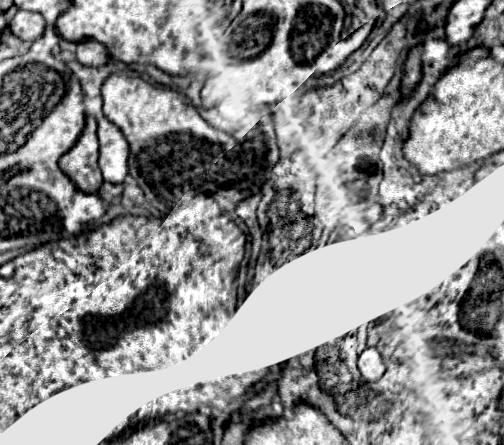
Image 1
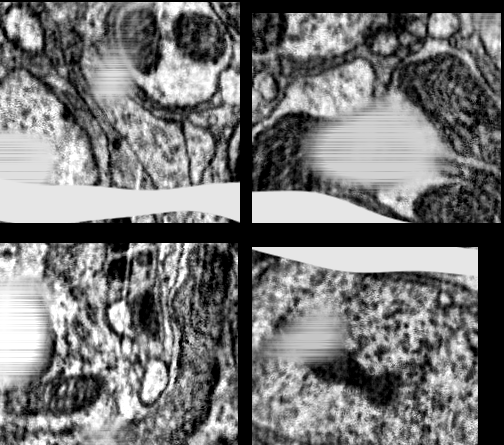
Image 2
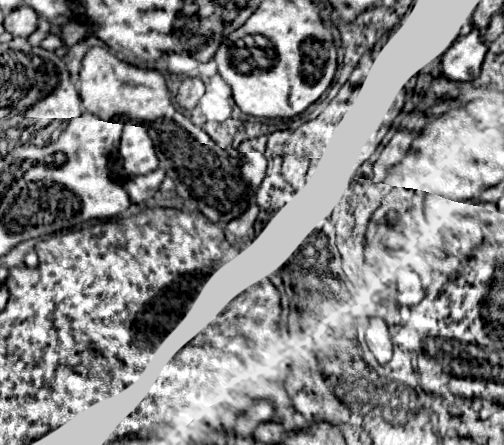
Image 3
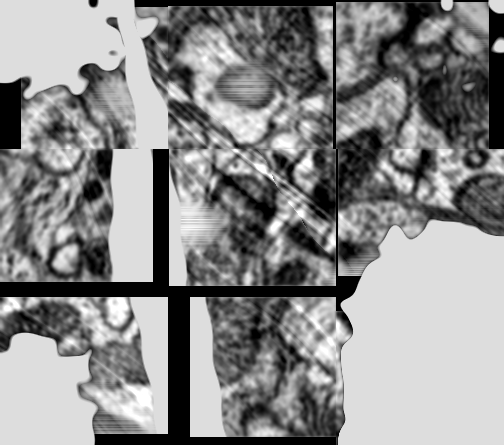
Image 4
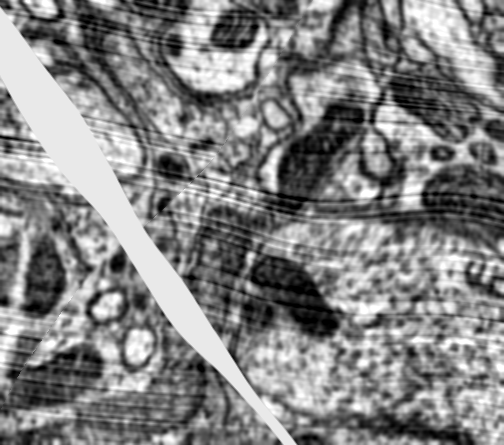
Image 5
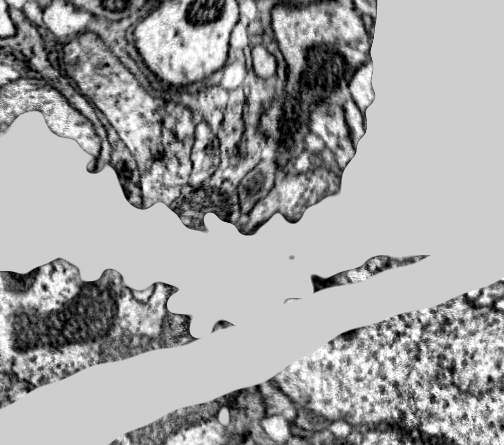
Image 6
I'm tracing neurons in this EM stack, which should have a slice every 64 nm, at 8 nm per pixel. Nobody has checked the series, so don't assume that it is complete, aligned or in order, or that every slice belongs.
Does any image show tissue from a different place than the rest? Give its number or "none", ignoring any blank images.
none

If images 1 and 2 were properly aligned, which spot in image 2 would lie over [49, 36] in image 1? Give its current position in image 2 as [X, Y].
[426, 31]

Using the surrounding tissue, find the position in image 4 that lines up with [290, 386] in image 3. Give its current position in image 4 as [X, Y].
[282, 361]

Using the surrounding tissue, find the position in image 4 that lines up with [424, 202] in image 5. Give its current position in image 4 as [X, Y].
[454, 202]

